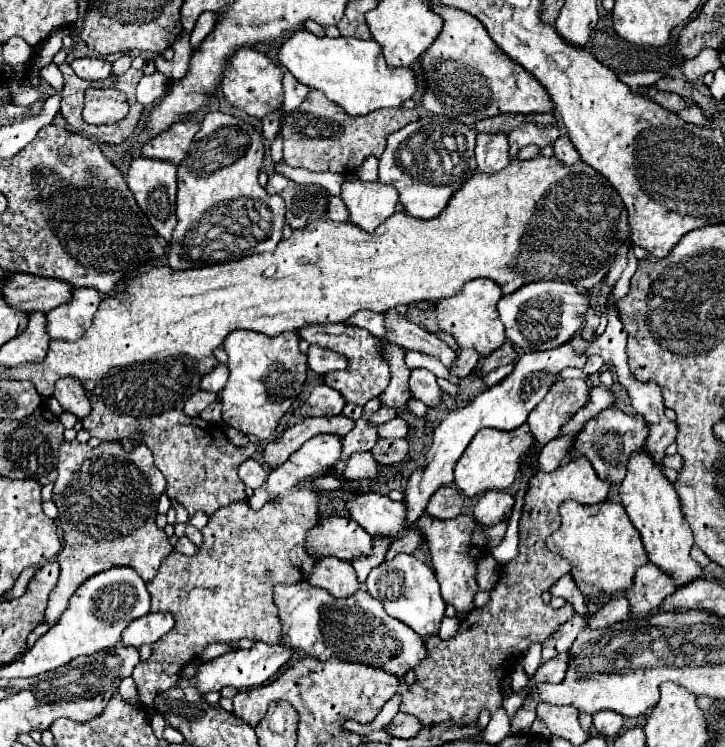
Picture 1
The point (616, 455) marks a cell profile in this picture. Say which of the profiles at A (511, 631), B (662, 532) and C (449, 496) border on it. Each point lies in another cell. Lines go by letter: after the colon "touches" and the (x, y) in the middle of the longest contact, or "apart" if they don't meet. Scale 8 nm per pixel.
A: touches (595, 469)
B: touches (627, 463)
C: apart

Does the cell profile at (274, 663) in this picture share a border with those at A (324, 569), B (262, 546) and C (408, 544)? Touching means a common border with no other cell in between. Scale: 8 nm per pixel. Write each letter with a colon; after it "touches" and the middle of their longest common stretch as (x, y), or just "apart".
A: apart
B: touches (266, 642)
C: apart

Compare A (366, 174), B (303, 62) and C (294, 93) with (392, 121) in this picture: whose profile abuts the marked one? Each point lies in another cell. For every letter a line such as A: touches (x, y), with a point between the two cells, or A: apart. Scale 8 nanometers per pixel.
A: touches (364, 160)
B: touches (345, 111)
C: touches (296, 108)

